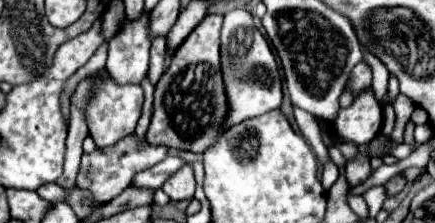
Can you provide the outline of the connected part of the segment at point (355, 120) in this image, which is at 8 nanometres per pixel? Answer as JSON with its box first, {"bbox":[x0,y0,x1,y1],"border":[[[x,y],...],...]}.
{"bbox":[329,88,383,144],"border":[[[373,88],[367,92],[359,92],[353,104],[347,108],[339,108],[337,118],[329,124],[337,138],[349,140],[353,144],[369,144],[379,132],[383,124],[383,106],[377,102]]]}

